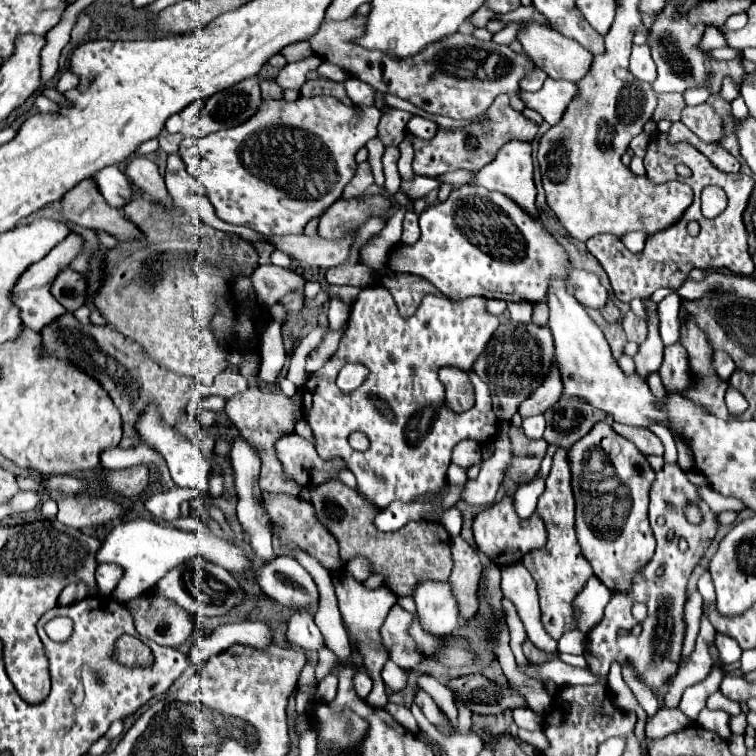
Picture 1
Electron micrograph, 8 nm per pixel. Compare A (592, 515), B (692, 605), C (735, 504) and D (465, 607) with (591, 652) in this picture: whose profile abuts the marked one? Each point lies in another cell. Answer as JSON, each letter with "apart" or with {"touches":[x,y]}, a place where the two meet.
{"A":{"touches":[654,537]},"B":{"touches":[684,630]},"C":{"touches":[704,501]},"D":"apart"}

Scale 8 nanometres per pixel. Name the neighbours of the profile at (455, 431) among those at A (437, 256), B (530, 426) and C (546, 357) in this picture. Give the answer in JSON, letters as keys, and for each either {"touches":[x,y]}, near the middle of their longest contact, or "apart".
{"A":{"touches":[462,299]},"B":"apart","C":{"touches":[485,381]}}

